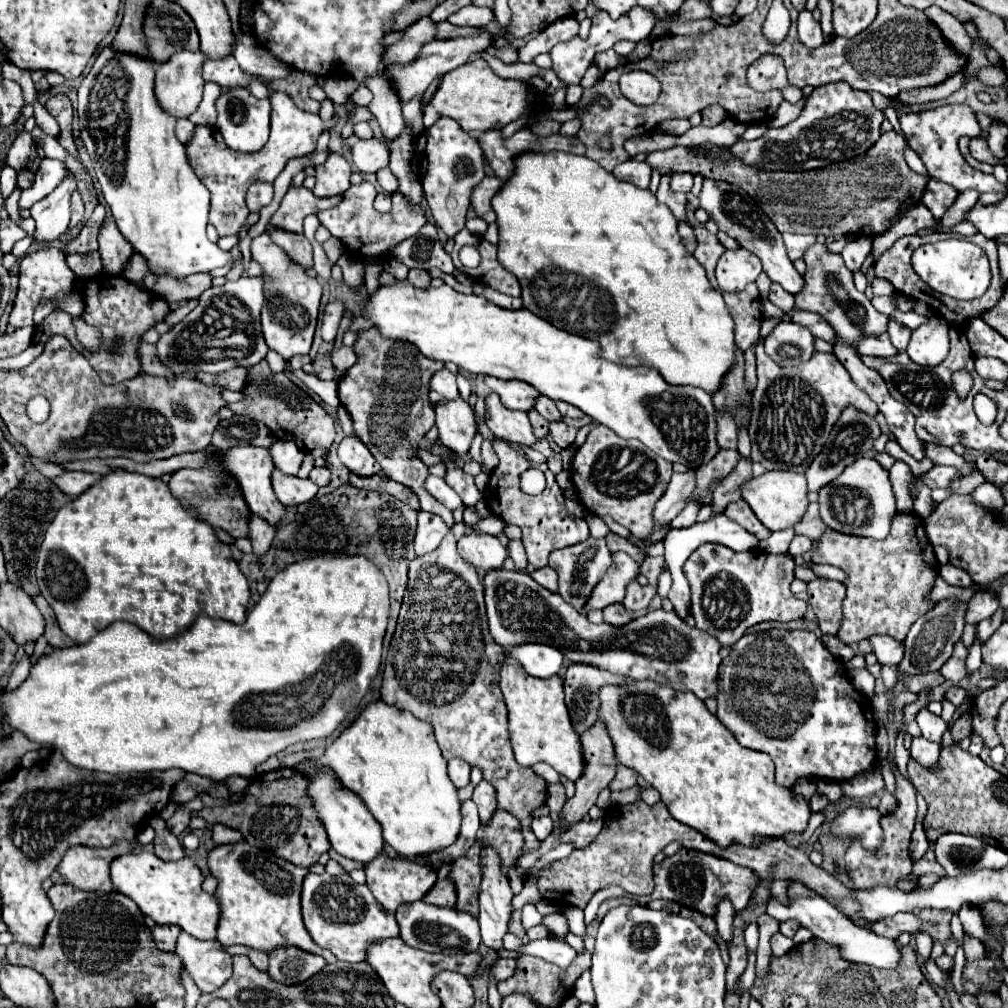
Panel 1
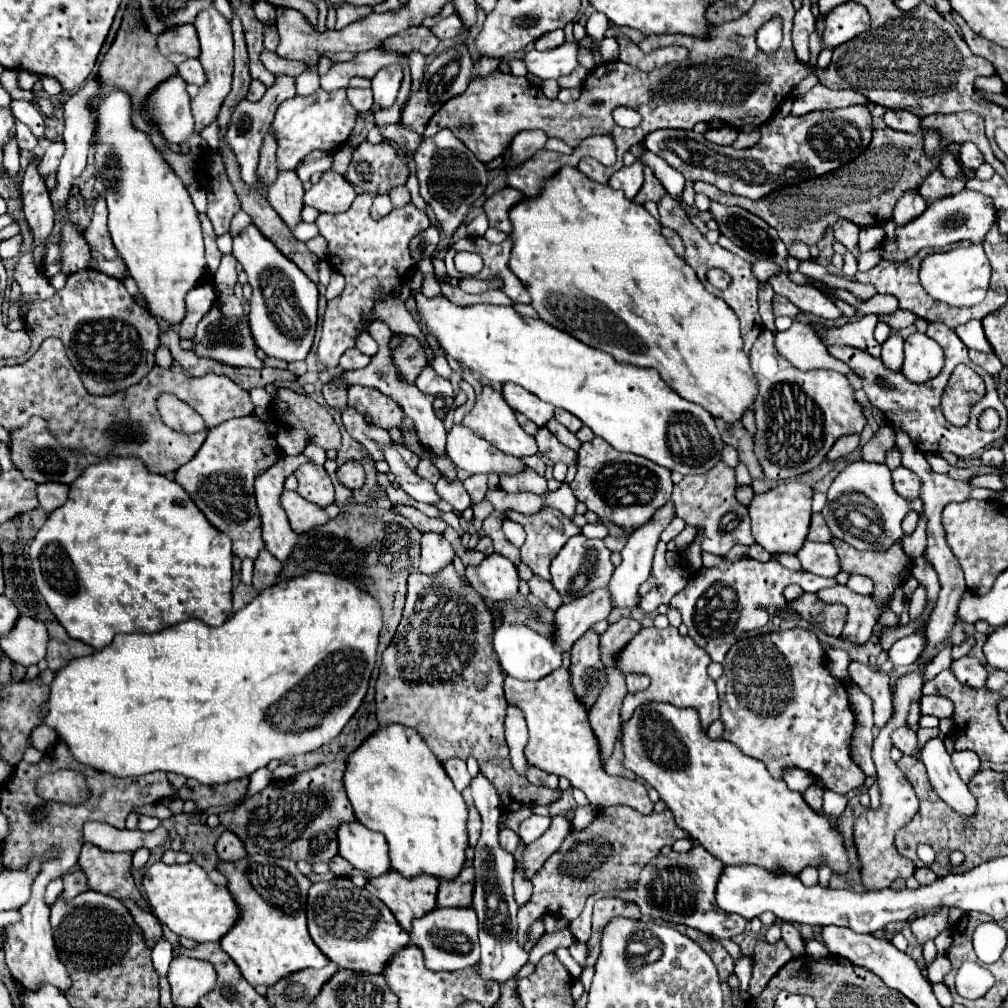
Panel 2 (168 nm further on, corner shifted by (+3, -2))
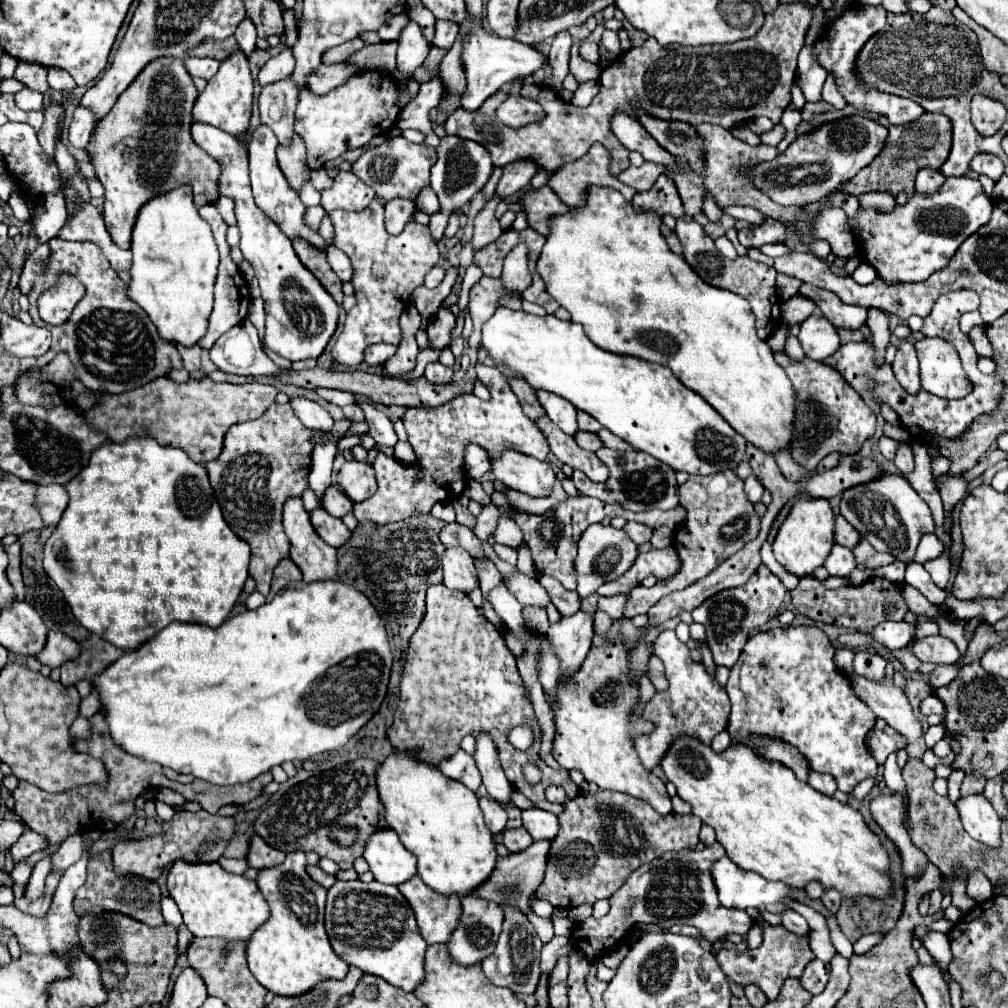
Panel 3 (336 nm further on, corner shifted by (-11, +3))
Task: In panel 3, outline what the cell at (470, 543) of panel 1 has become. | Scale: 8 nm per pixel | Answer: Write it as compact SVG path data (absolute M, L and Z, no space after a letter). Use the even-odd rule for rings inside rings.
M519 572L517 576L505 580L505 584L509 586L509 590L515 594L515 598L517 598L521 604L547 608L549 596L547 596L545 588L543 588L537 580L533 580L533 578L529 578L529 576L525 576L525 574Z

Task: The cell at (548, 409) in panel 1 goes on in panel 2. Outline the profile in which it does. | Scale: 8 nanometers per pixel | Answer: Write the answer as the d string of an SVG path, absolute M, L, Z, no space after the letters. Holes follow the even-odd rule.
M555 417L547 421L547 429L549 429L549 431L551 431L551 433L561 441L561 443L565 443L567 447L571 447L571 449L575 449L575 451L579 449L581 441L579 441L579 439L577 439L577 437L575 437L567 427L565 427L565 425L561 425Z

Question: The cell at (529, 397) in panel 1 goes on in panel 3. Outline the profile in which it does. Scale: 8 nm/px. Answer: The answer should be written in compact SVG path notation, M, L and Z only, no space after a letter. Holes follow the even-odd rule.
M539 390L537 392L541 406L545 408L547 416L569 436L575 436L577 428L577 408L573 404L569 404L567 400L563 400L561 396L555 396L551 392Z

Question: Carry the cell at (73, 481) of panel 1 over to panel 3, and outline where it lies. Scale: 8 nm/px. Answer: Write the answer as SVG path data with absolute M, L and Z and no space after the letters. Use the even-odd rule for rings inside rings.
M59 484L37 486L35 506L39 508L43 526L57 526L63 510L67 508L67 502L69 502L69 496L63 486Z

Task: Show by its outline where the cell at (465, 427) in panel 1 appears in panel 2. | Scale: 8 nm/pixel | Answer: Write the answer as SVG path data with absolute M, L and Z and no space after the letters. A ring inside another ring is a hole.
M457 423L447 433L447 455L455 467L467 473L517 473L525 467L523 459L501 453L497 447L489 445L485 439L477 437L463 423Z

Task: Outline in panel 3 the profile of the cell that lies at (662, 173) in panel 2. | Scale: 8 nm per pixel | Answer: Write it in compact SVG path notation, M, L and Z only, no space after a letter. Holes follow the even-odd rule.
M615 112L613 120L611 120L611 132L619 138L619 142L627 148L627 150L637 150L643 154L645 160L649 162L657 162L663 166L671 166L677 168L675 158L665 152L651 136L649 132L639 124L639 120L635 120L631 114L627 112Z

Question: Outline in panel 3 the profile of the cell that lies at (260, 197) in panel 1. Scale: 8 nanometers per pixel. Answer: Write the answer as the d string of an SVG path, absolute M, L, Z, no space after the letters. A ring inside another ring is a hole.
M291 78L269 84L259 94L261 122L275 132L279 144L283 146L289 144L293 136L297 100L299 100L299 86Z

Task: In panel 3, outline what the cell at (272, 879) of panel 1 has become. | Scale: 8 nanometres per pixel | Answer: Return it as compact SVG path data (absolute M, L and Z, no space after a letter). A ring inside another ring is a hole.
M291 852L283 864L261 870L257 876L257 886L271 908L271 918L249 938L247 962L257 982L277 996L301 996L321 980L343 980L349 970L349 966L331 952L325 934L323 916L327 890L307 876L305 866L305 854Z

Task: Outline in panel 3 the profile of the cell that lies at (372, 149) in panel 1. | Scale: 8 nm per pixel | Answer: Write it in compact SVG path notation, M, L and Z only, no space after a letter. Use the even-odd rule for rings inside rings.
M399 136L385 140L381 146L365 150L361 158L353 164L353 174L361 178L365 184L369 184L375 190L375 194L385 202L393 198L415 200L421 188L429 186L429 170L435 164L435 160L437 160L435 148L427 144L413 144L403 136Z

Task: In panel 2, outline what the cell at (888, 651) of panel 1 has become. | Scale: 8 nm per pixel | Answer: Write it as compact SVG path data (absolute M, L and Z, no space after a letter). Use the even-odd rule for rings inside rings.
M919 633L909 635L909 637L903 637L897 643L893 643L893 647L887 651L889 653L889 659L897 667L911 665L911 663L915 663L919 659L919 655L923 651L923 643L925 643L925 639Z

